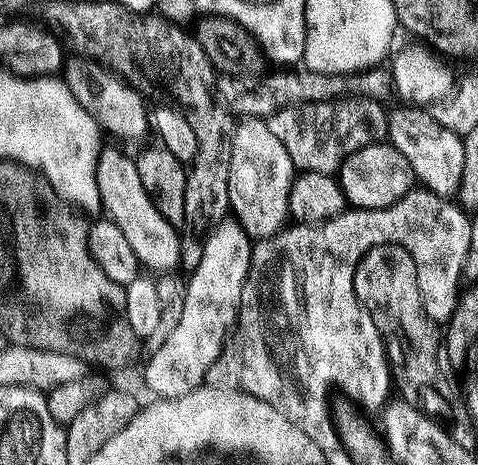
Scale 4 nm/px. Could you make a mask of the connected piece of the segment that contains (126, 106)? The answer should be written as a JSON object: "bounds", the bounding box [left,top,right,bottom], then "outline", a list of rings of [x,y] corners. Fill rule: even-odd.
{"bounds":[62,56,150,138],"outline":[[[79,56],[65,57],[62,65],[62,81],[70,88],[74,100],[78,100],[78,104],[82,104],[82,108],[86,108],[88,115],[95,120],[105,135],[113,134],[116,138],[140,138],[144,133],[149,133],[150,110],[149,107],[144,107],[145,99],[131,86],[117,78],[111,70],[101,66],[99,62]]]}

